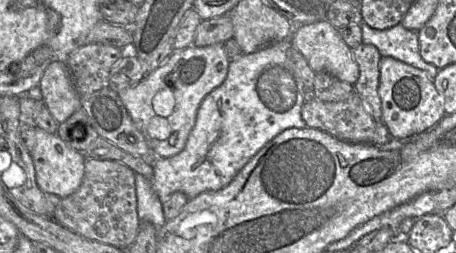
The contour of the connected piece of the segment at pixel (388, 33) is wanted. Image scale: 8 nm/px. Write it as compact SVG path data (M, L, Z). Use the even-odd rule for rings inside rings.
M361 22L362 42L377 47L382 56L388 56L425 71L434 80L440 69L427 63L419 53L418 31L401 24L378 30Z

